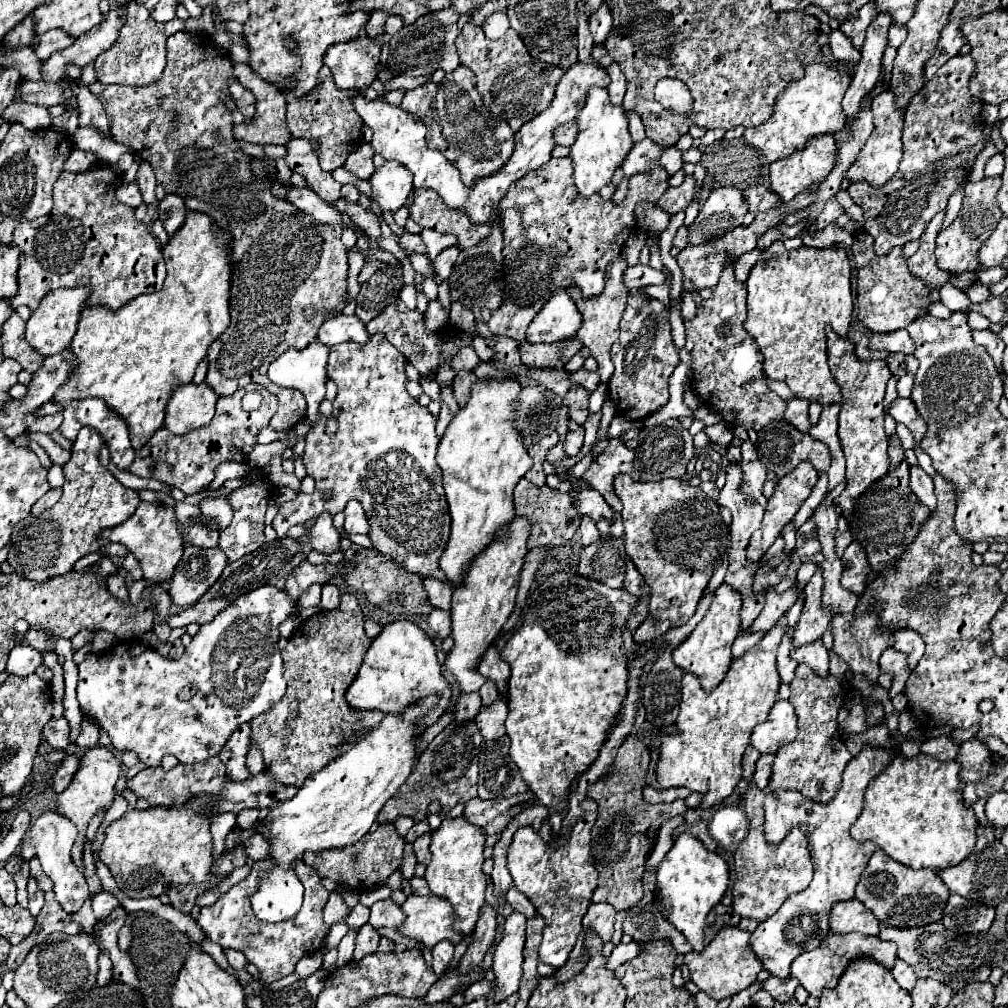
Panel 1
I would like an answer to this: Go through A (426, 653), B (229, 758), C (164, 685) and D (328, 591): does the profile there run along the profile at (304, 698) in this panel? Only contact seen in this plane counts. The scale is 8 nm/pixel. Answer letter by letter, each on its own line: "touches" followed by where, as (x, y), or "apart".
A: touches (353, 680)
B: touches (250, 736)
C: touches (283, 693)
D: touches (334, 608)

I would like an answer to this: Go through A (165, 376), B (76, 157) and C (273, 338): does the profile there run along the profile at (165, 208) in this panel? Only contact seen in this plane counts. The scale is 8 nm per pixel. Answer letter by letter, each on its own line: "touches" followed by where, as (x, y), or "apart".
A: touches (181, 225)
B: apart
C: touches (180, 197)

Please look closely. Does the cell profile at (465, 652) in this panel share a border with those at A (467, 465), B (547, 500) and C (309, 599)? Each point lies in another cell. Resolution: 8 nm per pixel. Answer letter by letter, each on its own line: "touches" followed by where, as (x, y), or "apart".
A: touches (482, 550)
B: touches (529, 529)
C: apart

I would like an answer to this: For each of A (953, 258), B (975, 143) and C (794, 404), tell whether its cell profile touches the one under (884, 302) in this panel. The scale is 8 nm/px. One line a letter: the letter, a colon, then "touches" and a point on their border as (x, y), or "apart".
A: apart
B: touches (873, 244)
C: apart

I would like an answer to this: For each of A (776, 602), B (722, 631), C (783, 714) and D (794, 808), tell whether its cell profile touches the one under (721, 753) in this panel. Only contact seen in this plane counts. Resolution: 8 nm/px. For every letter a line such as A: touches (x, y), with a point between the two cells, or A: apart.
A: touches (775, 623)
B: touches (716, 684)
C: touches (762, 722)
D: apart

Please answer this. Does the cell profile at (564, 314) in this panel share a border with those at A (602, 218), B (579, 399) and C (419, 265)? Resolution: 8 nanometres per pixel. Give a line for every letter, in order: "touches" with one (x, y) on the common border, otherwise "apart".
A: touches (541, 308)
B: apart
C: apart

